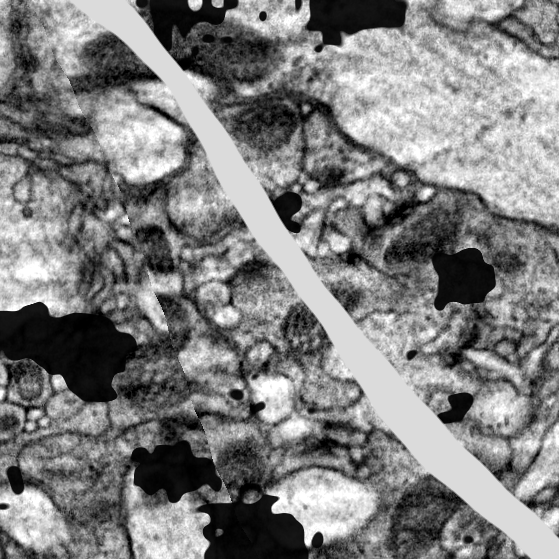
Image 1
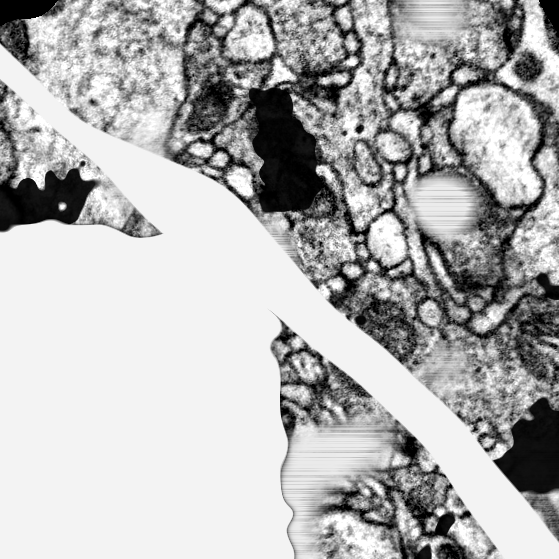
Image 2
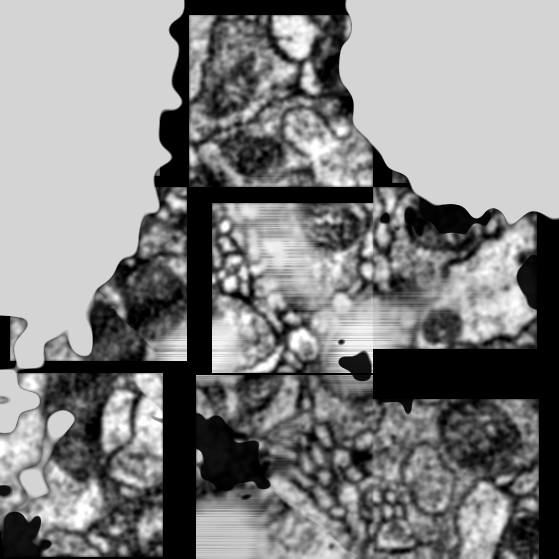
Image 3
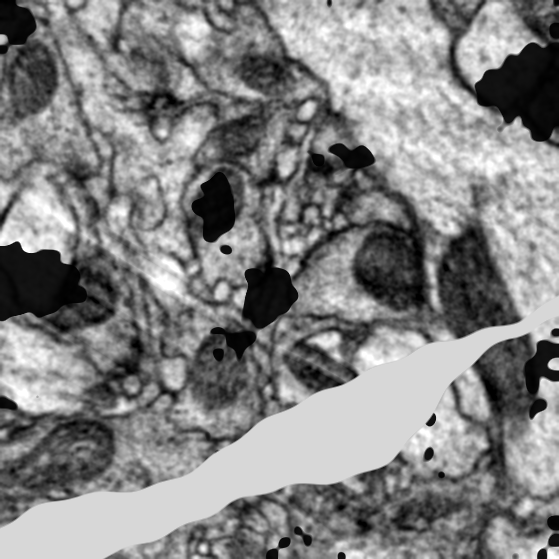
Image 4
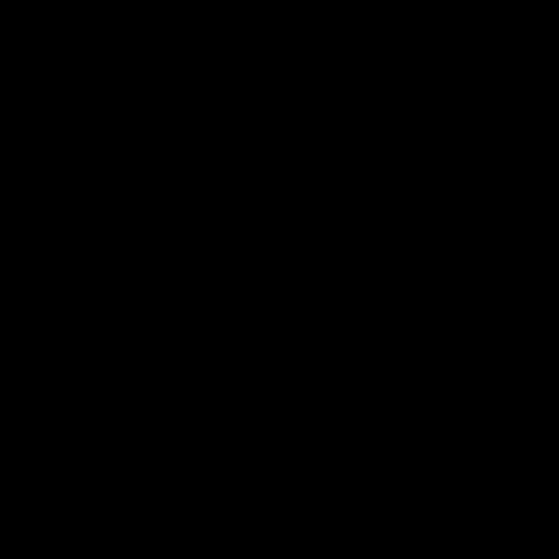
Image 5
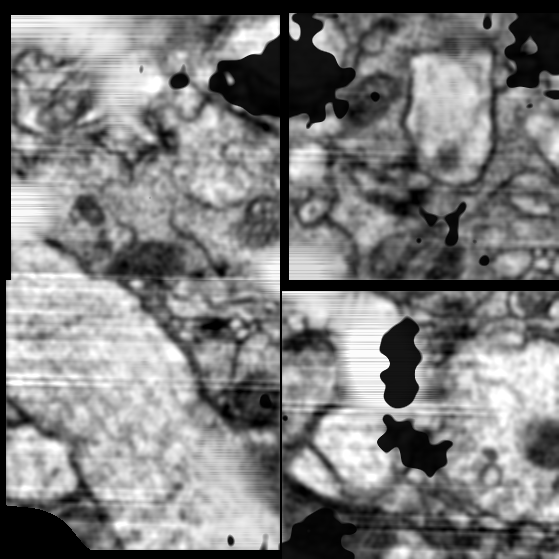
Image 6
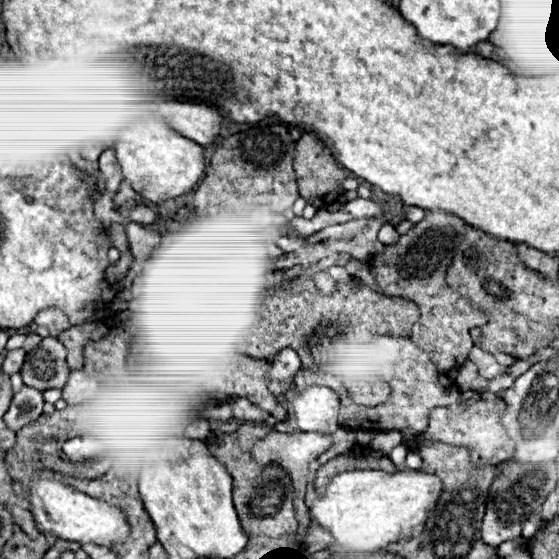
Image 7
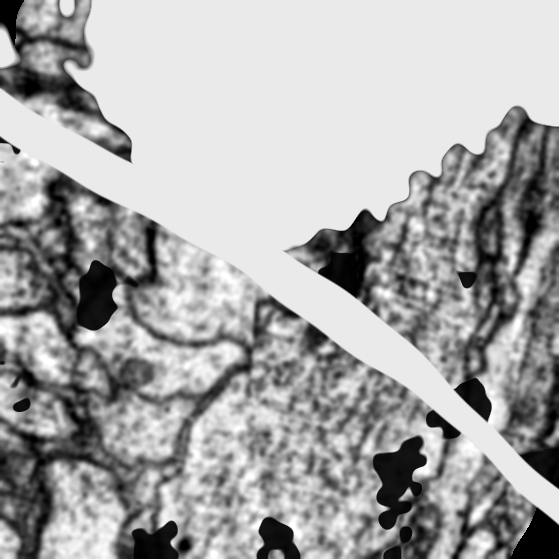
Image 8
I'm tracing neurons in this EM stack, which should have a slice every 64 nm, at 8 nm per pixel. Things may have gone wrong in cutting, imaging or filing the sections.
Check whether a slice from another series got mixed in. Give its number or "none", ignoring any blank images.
8

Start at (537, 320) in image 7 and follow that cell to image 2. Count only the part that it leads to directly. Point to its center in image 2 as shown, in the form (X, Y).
(216, 99)

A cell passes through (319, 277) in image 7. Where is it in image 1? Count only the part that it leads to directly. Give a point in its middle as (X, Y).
(305, 239)

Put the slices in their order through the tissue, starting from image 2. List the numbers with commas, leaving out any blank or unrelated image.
2, 4, 3, 1, 6, 7

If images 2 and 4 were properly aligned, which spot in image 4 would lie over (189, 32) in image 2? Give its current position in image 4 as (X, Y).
(254, 7)

